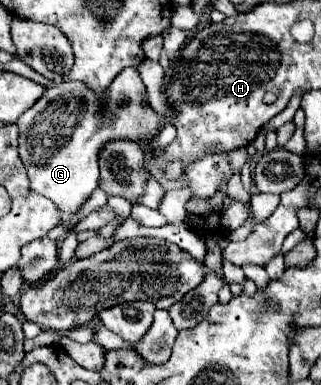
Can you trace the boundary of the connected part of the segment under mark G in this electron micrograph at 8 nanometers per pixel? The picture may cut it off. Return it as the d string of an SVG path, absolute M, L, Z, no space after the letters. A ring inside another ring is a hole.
M137 67L123 69L113 83L107 87L105 97L101 99L95 91L81 81L61 81L45 91L45 95L33 105L33 109L25 111L19 125L19 155L31 179L31 189L49 197L57 207L61 207L61 223L75 223L77 209L89 199L89 195L99 185L99 153L101 149L115 139L129 139L135 143L149 143L163 127L165 119L153 111L153 107L143 105L145 85L141 81Z

